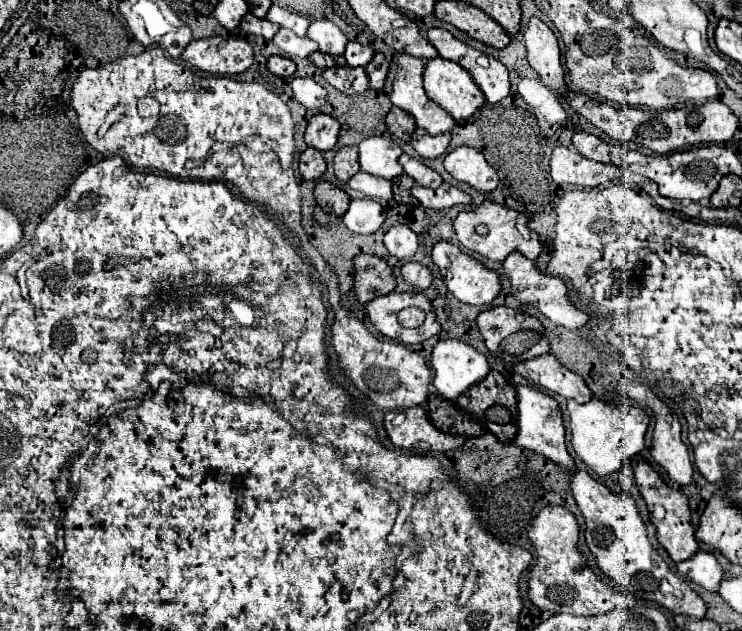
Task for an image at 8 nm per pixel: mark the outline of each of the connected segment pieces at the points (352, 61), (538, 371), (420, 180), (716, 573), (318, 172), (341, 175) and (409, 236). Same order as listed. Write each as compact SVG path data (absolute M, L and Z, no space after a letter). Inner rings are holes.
M349 42L343 56L345 56L345 60L347 60L349 66L367 66L371 62L373 54L375 54L373 48L363 46L359 42Z
M543 354L531 360L519 362L515 364L513 372L523 376L527 382L531 382L533 386L545 392L559 394L563 398L573 398L579 404L585 404L591 400L591 390L587 388L583 378L567 370L565 366L561 366L551 354Z
M401 154L399 164L403 166L405 174L407 174L407 176L411 176L411 178L413 178L417 184L421 184L421 186L437 188L437 186L443 182L443 180L441 180L441 176L439 176L435 170L427 168L423 162L419 162L419 160L415 160L415 158L407 156L407 154Z
M699 550L695 556L691 556L685 562L677 564L677 572L693 582L699 584L701 588L709 590L709 592L717 592L719 590L719 582L721 582L721 566L717 562L717 558L707 552L707 550Z
M307 148L299 158L299 172L305 180L319 180L325 174L323 154L315 148Z
M343 146L333 158L333 168L335 168L335 176L341 182L347 182L353 174L357 174L359 172L357 146Z
M403 224L391 226L385 232L383 242L385 242L387 252L395 256L397 260L409 260L417 252L417 246L419 246L417 234L409 226L403 226Z

